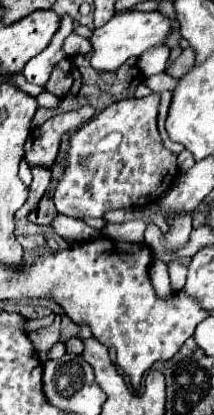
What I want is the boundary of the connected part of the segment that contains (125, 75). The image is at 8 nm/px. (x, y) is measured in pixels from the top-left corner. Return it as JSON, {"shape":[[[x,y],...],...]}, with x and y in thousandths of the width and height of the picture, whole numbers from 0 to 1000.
{"shape":[[[411,125],[411,130],[364,130],[364,135],[327,140],[327,145],[336,145],[327,183],[346,188],[346,198],[336,198],[318,227],[280,236],[280,251],[252,263],[182,258],[150,289],[154,308],[187,304],[196,294],[215,294],[238,282],[262,280],[280,270],[280,260],[290,272],[360,265],[383,260],[383,255],[495,260],[495,255],[523,251],[533,241],[570,241],[570,236],[607,236],[607,231],[626,231],[626,217],[636,217],[645,198],[664,193],[664,173],[654,173],[645,159],[636,159],[636,140],[579,149],[542,173],[458,173],[458,169],[439,169],[439,164],[421,159],[421,135],[430,135],[430,125]]]}

